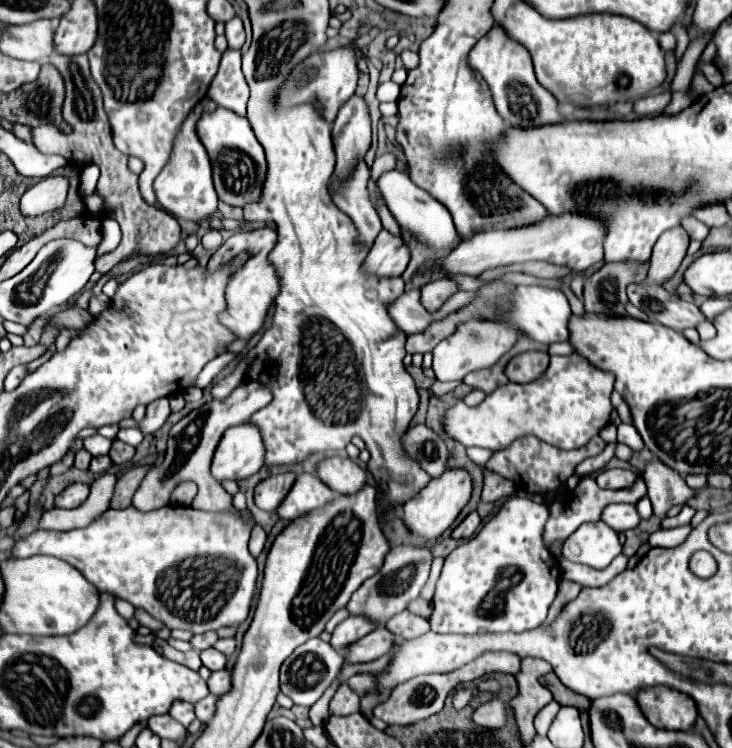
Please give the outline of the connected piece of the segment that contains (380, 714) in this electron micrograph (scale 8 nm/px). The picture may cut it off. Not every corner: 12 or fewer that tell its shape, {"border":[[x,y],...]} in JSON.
{"border":[[492,651],[452,673],[418,675],[374,707],[386,725],[442,711],[456,685],[490,673]]}

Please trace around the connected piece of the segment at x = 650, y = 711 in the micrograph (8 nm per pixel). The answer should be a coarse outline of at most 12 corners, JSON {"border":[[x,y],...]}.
{"border":[[642,689],[638,701],[660,729],[688,731],[696,703],[676,689]]}

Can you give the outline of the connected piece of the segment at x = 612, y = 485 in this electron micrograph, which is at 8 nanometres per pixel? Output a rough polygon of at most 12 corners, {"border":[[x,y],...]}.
{"border":[[602,469],[596,481],[602,489],[626,489],[638,475],[626,469]]}

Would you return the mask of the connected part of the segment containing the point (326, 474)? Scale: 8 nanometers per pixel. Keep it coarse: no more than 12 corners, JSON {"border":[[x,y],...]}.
{"border":[[332,457],[318,477],[338,495],[366,485],[366,471],[352,459]]}

